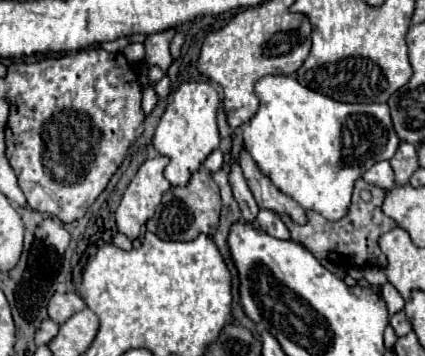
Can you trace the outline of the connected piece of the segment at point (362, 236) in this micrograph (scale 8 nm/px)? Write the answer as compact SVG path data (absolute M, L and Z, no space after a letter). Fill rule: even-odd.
M358 179L356 185L354 185L352 203L348 207L348 213L342 219L328 221L328 219L324 219L316 211L306 211L306 219L308 221L304 225L294 223L290 215L282 215L282 221L290 229L290 237L294 241L302 241L320 261L328 259L328 261L334 261L340 267L346 267L346 269L348 267L358 267L358 269L380 267L380 269L384 269L386 267L386 257L382 255L382 251L378 247L378 237L382 233L386 233L386 231L390 231L390 229L396 227L396 223L390 217L386 217L382 213L382 209L380 209L384 193L386 193L384 189L368 185L362 179ZM362 189L370 191L370 201L362 201L362 197L360 197ZM374 209L376 209L376 217L374 217Z

